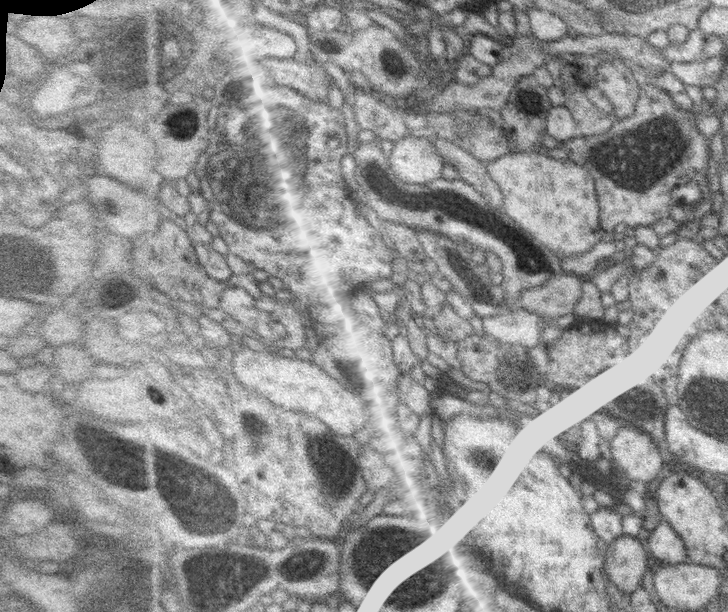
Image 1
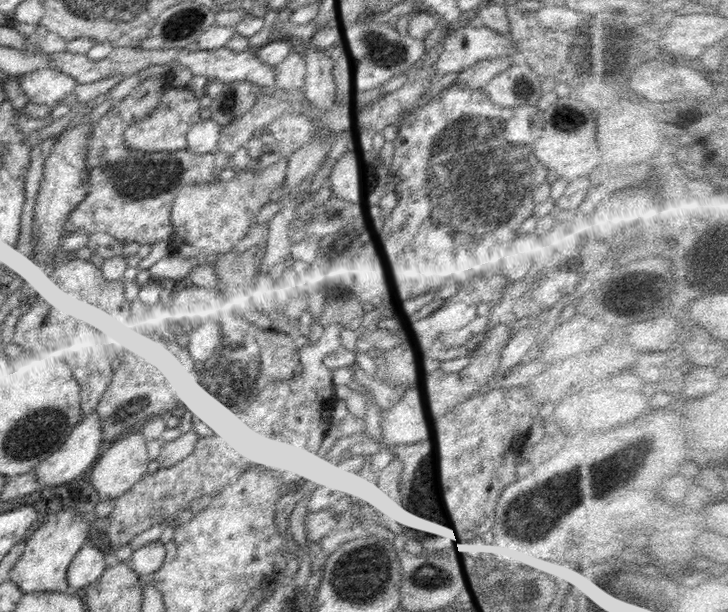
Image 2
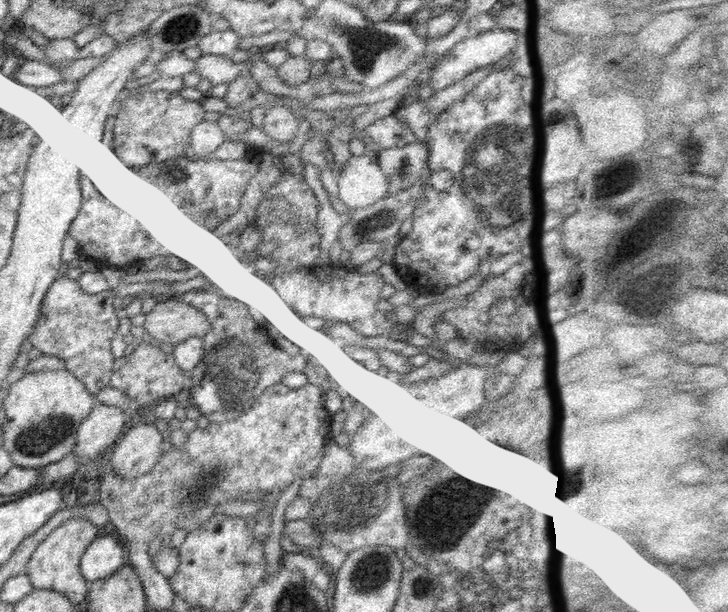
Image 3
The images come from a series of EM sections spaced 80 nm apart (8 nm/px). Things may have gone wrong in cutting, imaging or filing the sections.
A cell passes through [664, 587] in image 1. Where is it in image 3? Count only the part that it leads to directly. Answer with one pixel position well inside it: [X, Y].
[41, 610]

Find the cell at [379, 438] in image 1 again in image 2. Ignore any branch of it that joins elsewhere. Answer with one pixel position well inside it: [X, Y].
[330, 495]

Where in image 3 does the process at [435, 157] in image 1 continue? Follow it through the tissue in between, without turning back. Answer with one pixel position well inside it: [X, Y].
[360, 183]

